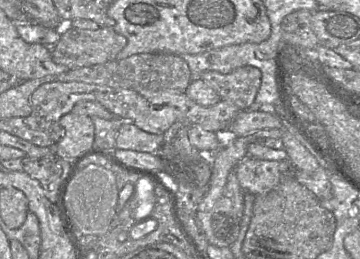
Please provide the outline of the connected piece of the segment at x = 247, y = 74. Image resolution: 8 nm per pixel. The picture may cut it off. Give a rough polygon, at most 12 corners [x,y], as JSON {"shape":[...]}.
{"shape":[[244,66],[200,78],[240,110],[251,109],[261,72]]}

